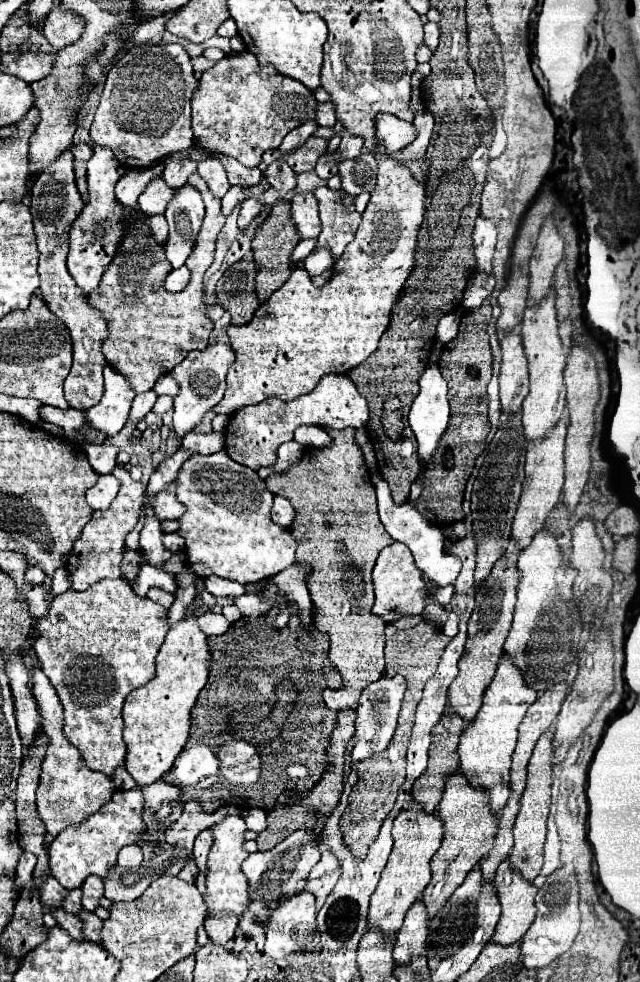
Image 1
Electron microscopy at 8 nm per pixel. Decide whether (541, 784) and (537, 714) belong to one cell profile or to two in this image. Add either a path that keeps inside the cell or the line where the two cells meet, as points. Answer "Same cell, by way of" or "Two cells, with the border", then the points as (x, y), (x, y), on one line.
Two cells, with the border (520, 795), (522, 795), (526, 786), (527, 766), (533, 753), (533, 748), (539, 741), (539, 738), (547, 730), (550, 730)

